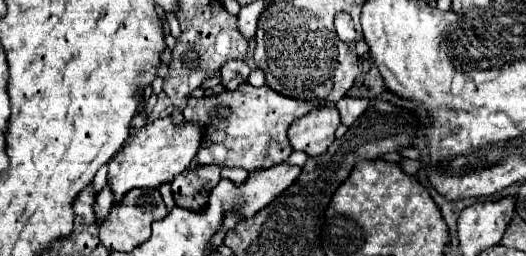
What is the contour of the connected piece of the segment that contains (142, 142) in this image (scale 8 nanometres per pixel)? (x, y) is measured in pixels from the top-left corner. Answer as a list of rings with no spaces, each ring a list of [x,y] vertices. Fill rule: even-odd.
[[[169,116],[153,120],[151,124],[147,122],[143,128],[135,128],[129,144],[125,144],[125,148],[109,162],[107,186],[113,192],[113,204],[119,204],[121,196],[133,188],[159,188],[185,172],[201,146],[201,134],[201,124],[183,122],[181,126],[175,126]]]

